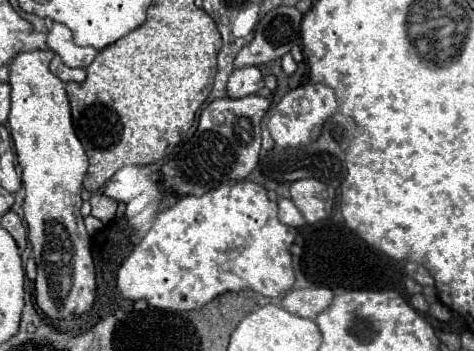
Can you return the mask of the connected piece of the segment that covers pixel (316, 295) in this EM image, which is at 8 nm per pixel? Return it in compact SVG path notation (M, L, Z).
M311 287L311 289L293 289L289 291L279 305L303 319L315 321L317 313L321 313L333 299L333 291L327 287Z

